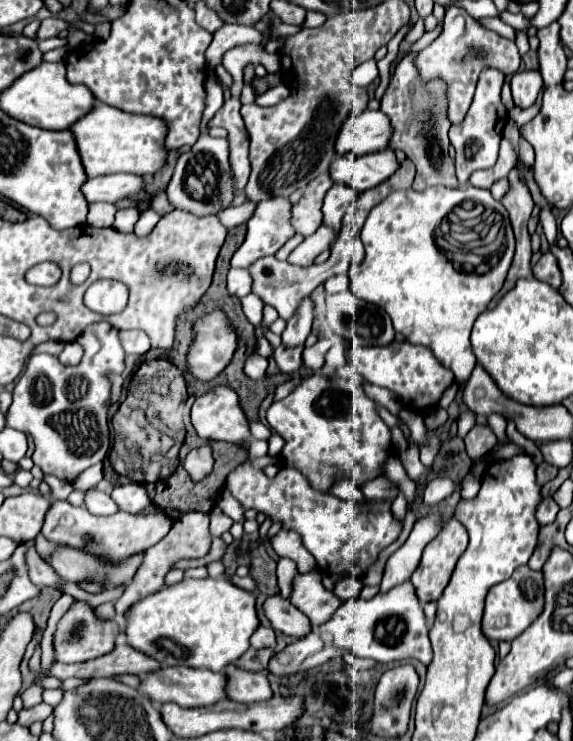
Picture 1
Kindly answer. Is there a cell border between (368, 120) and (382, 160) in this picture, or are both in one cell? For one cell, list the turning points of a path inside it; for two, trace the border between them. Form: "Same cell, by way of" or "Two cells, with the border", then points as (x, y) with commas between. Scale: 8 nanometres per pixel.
Two cells, with the border (337, 155), (346, 155), (347, 153), (354, 153), (355, 155), (370, 155), (374, 152), (386, 151), (388, 148), (390, 148)

